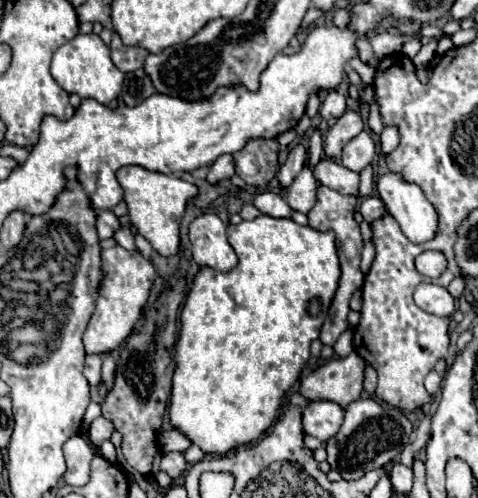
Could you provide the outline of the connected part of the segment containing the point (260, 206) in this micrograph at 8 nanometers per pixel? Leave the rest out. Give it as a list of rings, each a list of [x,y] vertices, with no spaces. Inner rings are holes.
[[[266,191],[266,193],[262,193],[262,195],[256,195],[252,203],[254,203],[254,207],[256,207],[258,211],[262,211],[264,215],[270,215],[270,217],[290,217],[290,207],[288,207],[288,203],[286,203],[280,195],[276,195],[276,193]]]

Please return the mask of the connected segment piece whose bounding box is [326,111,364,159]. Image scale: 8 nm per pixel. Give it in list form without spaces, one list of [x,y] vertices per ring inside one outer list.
[[[346,111],[328,131],[326,135],[326,155],[332,159],[338,159],[342,153],[342,147],[356,137],[360,131],[364,131],[364,119],[358,111]]]

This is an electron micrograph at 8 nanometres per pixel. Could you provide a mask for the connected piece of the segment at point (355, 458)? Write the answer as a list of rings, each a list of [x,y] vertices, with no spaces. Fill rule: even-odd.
[[[374,397],[352,401],[352,405],[346,407],[340,431],[326,441],[328,463],[342,475],[342,479],[360,479],[366,471],[388,465],[404,449],[410,433],[412,423],[400,409],[384,405]]]

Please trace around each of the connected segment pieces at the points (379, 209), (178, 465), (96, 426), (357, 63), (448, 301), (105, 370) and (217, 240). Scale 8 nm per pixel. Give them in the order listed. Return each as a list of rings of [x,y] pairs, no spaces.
[[[370,195],[370,197],[364,197],[364,199],[362,199],[362,203],[360,203],[360,213],[362,213],[362,217],[364,217],[368,223],[372,223],[374,219],[378,219],[378,217],[382,217],[382,215],[386,213],[386,207],[384,207],[384,203],[382,203],[380,197]]]
[[[164,453],[162,455],[160,469],[166,471],[172,479],[178,479],[186,471],[186,467],[188,467],[188,463],[186,463],[182,453]]]
[[[96,417],[94,421],[92,421],[92,425],[90,425],[90,431],[88,431],[88,437],[90,437],[90,441],[94,443],[94,445],[100,445],[102,441],[106,441],[106,439],[110,439],[110,435],[114,433],[114,425],[112,425],[112,421],[108,421],[106,417]]]
[[[354,57],[354,59],[350,61],[350,67],[360,75],[364,83],[372,84],[374,82],[376,70],[368,65],[364,65],[358,57]]]
[[[432,283],[418,285],[414,291],[414,301],[422,311],[434,313],[440,317],[450,317],[456,311],[454,297],[448,293],[448,289]]]
[[[104,353],[102,355],[102,381],[110,387],[112,381],[114,381],[114,357],[112,353]]]
[[[204,213],[190,223],[190,243],[200,267],[228,273],[238,265],[238,257],[226,239],[226,225],[214,213]]]

